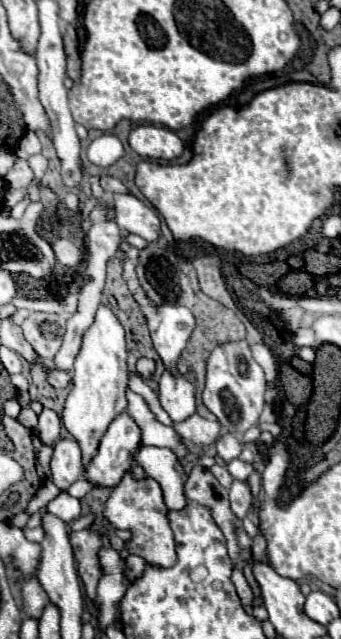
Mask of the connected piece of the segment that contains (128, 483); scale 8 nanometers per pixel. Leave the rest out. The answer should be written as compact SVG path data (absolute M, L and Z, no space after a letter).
M124 475L121 482L109 494L103 510L97 514L87 514L77 518L71 524L71 528L83 530L93 526L97 520L103 520L117 530L131 532L131 538L125 542L125 548L129 550L129 554L141 556L147 564L155 568L171 568L177 562L177 554L175 554L175 540L173 540L167 514L169 510L165 508L165 502L163 502L163 490L155 480L134 480L131 475Z

